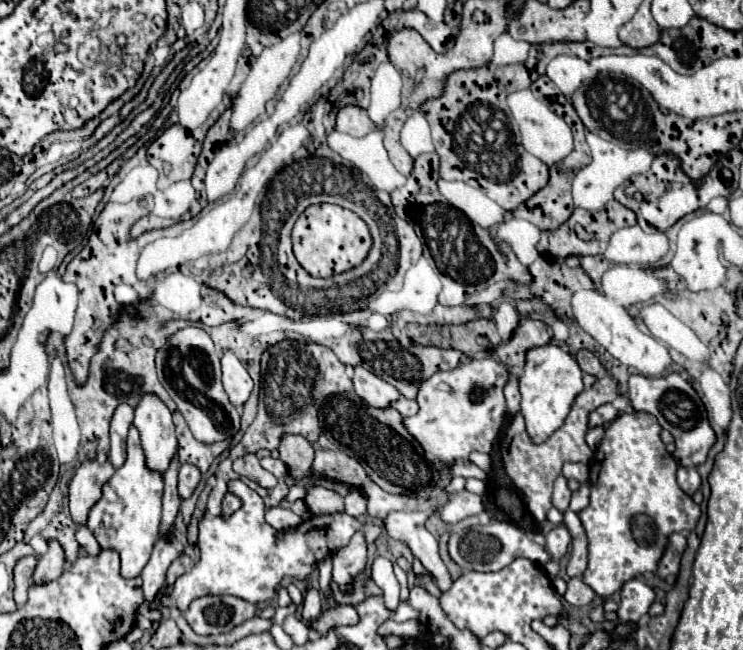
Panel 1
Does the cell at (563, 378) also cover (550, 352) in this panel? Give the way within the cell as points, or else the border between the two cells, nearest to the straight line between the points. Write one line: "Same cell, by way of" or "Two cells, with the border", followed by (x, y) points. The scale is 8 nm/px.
Same cell, by way of (556, 379)

